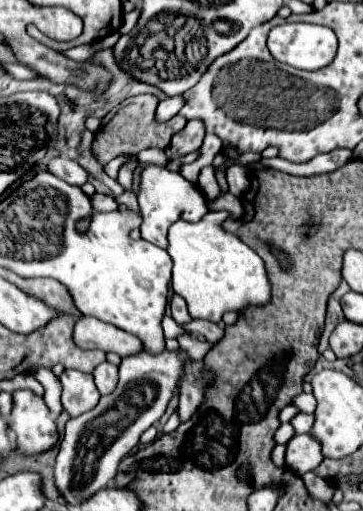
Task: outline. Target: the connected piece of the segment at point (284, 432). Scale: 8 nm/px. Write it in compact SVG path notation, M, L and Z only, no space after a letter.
M287 422L287 424L281 424L279 430L275 432L275 442L277 442L277 444L287 444L293 436L295 436L295 430L293 430L293 426Z

